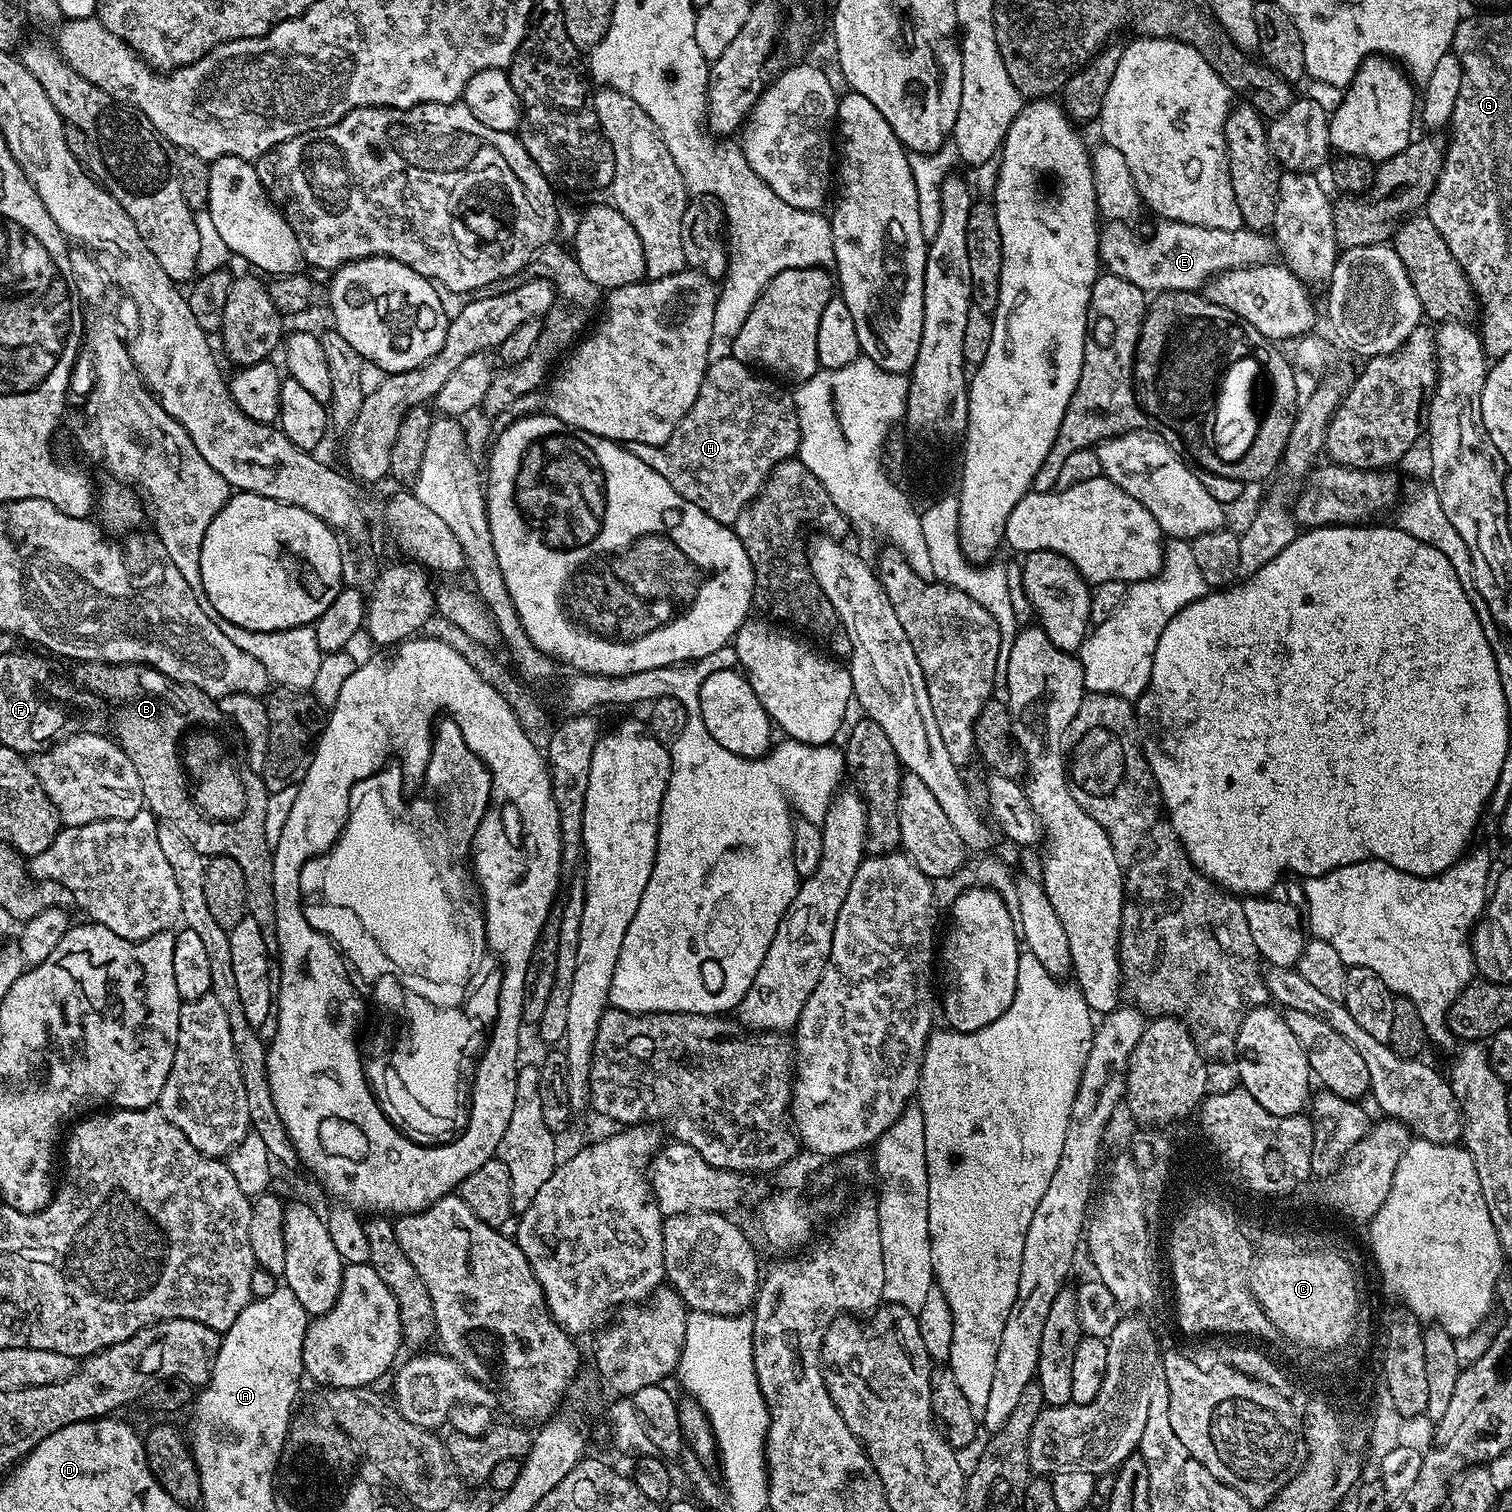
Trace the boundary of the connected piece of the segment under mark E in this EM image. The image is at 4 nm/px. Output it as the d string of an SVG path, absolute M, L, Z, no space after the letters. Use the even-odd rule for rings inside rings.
M1177 220L1155 221L1152 237L1139 240L1124 222L1108 222L1100 229L1100 259L1103 267L1126 282L1134 282L1146 294L1166 291L1203 289L1208 281L1221 272L1239 268L1258 268L1277 259L1278 247L1271 235L1253 232L1247 226L1234 230L1214 230Z

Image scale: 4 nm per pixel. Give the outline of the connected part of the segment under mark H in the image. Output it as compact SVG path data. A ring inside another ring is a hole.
M732 355L711 361L694 406L667 442L630 445L632 453L650 470L658 470L686 502L694 502L698 510L710 514L719 524L735 525L740 511L759 494L774 466L793 459L800 451L795 399L784 396L779 383L760 376Z

